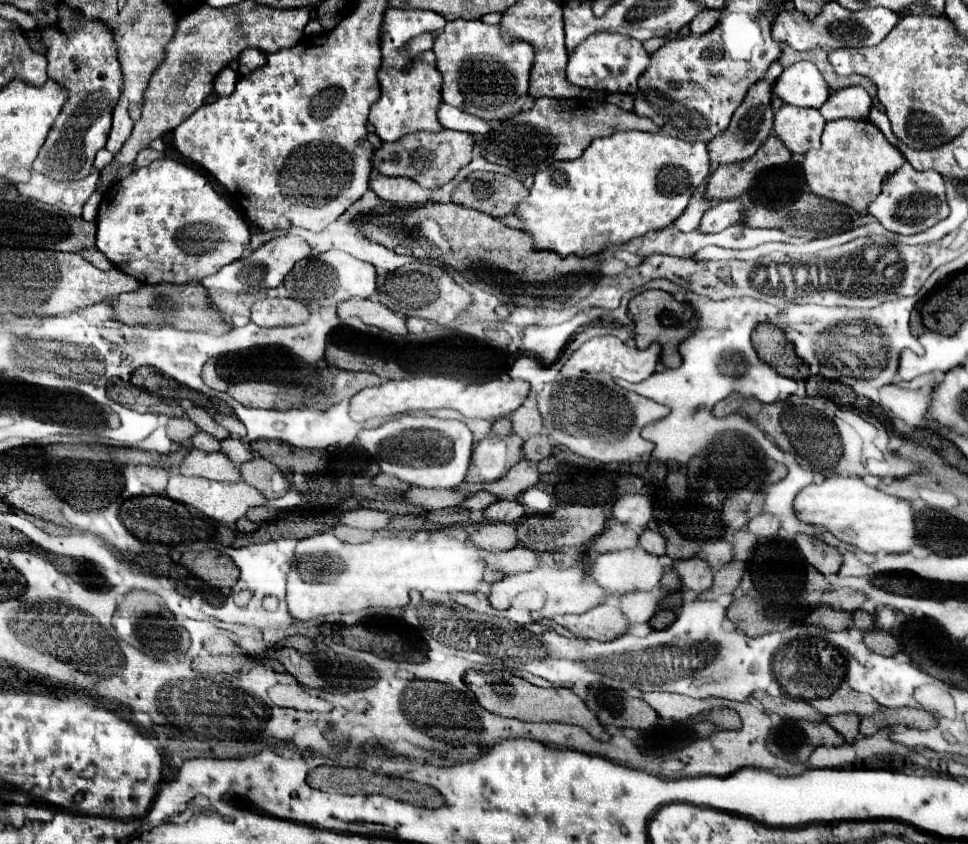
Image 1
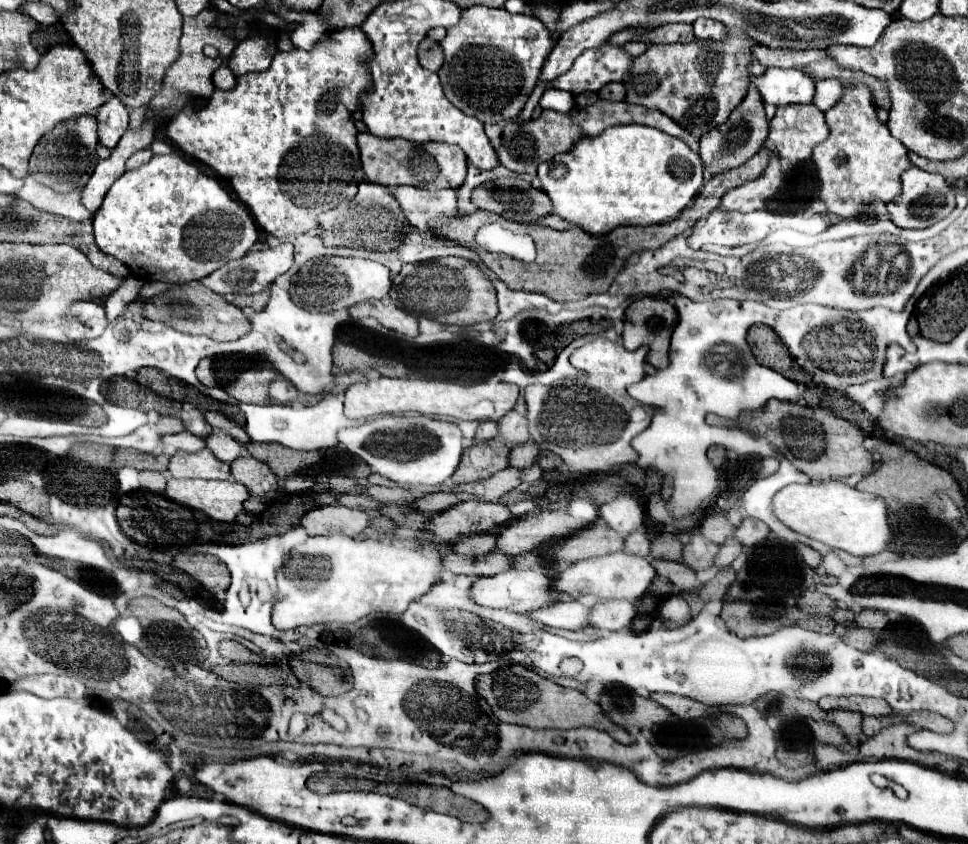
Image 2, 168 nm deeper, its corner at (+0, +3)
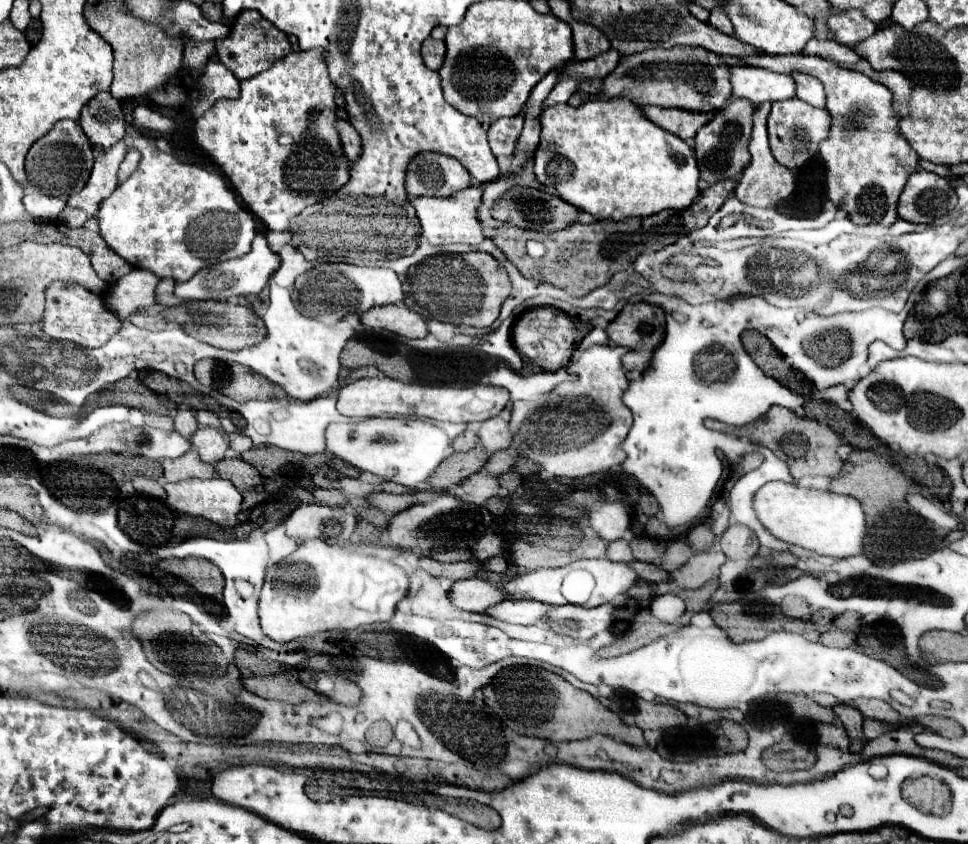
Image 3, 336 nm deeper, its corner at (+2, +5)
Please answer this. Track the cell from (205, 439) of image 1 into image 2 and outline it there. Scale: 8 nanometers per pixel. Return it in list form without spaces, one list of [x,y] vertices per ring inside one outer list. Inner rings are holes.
[[[179,432],[179,434],[171,434],[171,436],[163,436],[163,444],[171,444],[177,450],[187,450],[187,452],[199,452],[205,448],[205,440],[191,434],[191,432]]]

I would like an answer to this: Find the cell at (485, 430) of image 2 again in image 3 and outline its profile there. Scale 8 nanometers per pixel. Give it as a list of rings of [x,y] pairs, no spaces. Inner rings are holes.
[[[465,432],[465,434],[461,434],[461,436],[457,436],[457,438],[453,440],[453,450],[455,450],[455,452],[471,450],[471,448],[475,448],[475,442],[477,442],[475,432]]]

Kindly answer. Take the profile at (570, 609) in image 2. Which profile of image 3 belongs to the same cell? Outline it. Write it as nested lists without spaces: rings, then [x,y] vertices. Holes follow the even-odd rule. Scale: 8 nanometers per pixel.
[[[503,600],[501,604],[487,608],[485,614],[509,624],[543,624],[549,608],[553,606],[535,600]]]

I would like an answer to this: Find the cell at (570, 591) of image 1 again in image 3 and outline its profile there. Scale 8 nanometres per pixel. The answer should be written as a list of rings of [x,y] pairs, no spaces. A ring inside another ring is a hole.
[[[467,578],[453,584],[449,590],[449,600],[455,608],[467,610],[467,612],[485,612],[485,608],[499,604],[507,600],[509,596],[493,586],[491,582],[485,582],[481,578]]]

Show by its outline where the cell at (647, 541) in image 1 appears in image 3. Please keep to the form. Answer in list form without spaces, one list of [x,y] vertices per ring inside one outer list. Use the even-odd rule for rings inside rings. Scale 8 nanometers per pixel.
[[[615,540],[615,542],[611,542],[611,544],[607,546],[605,558],[607,558],[607,560],[613,560],[613,562],[631,562],[633,556],[631,556],[629,542],[625,542],[625,540]]]

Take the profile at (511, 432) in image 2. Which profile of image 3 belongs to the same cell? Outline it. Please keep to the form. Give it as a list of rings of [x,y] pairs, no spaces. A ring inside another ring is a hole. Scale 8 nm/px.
[[[501,416],[489,418],[481,424],[479,432],[477,432],[477,444],[485,450],[485,452],[497,452],[503,448],[509,448],[511,444],[511,432],[509,432],[509,424],[507,420],[503,420]]]

